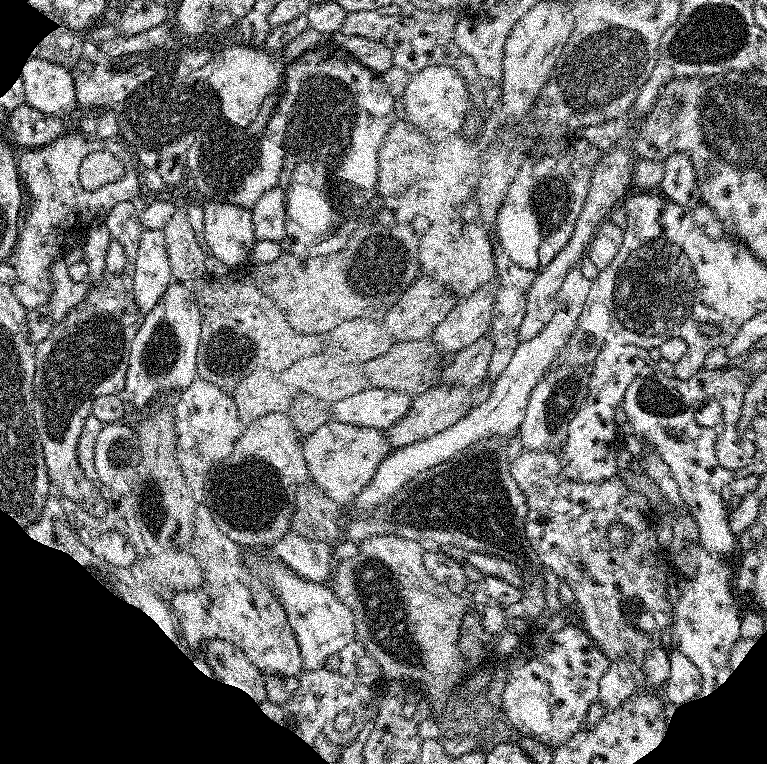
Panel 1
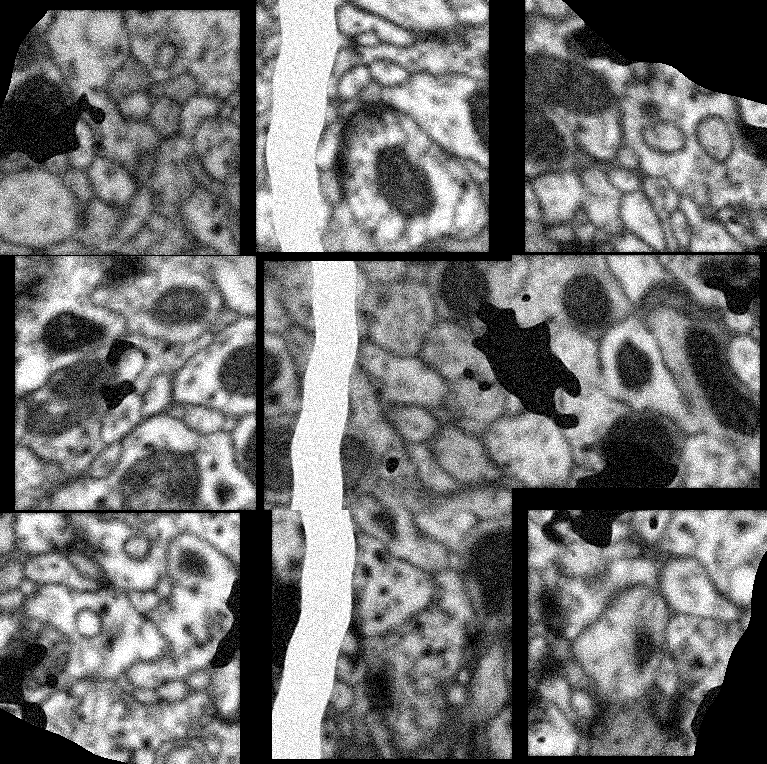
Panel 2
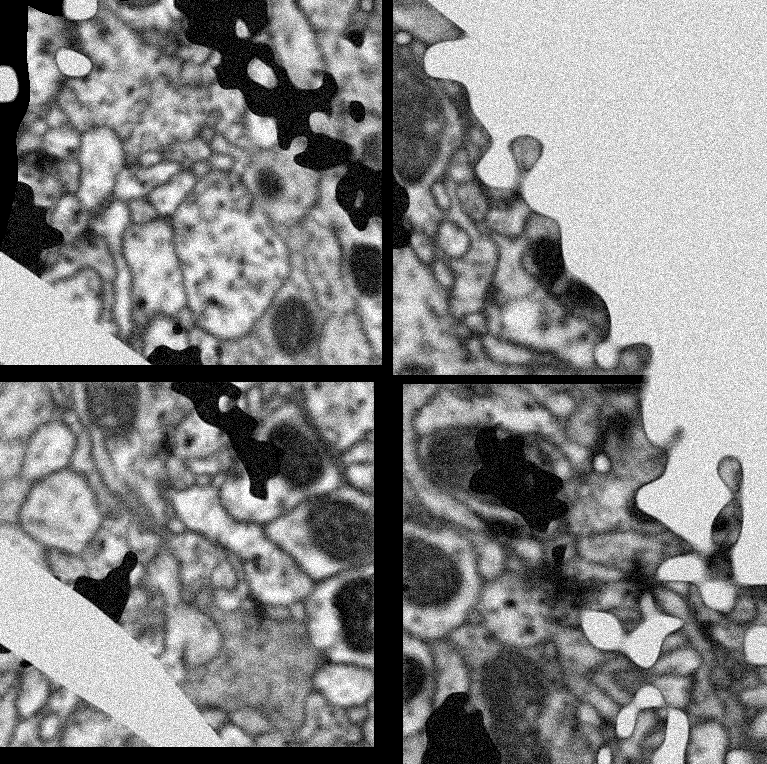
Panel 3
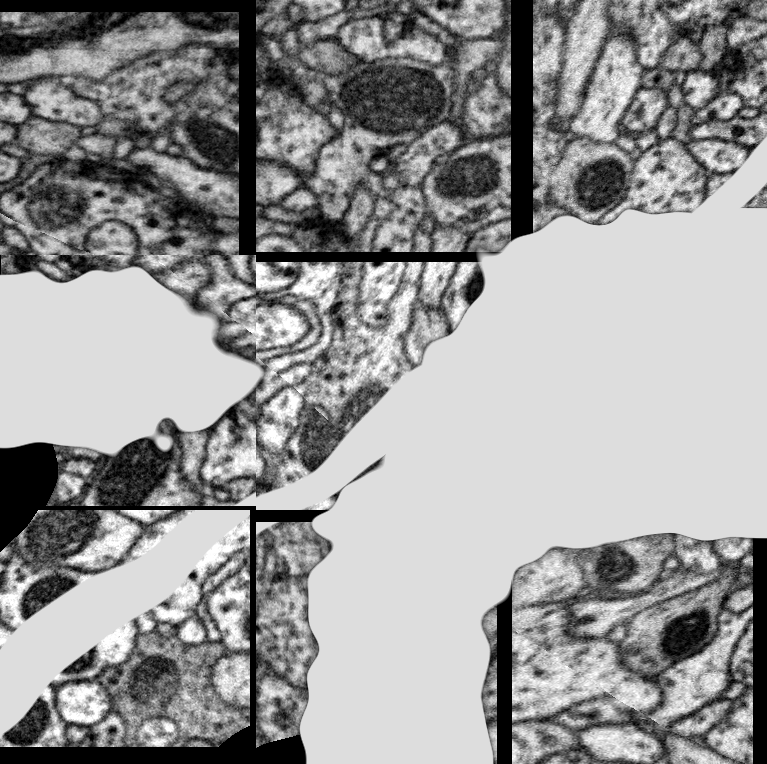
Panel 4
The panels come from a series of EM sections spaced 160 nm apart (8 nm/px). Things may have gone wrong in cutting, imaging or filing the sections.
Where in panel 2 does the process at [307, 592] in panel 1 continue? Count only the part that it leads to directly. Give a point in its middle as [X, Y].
[687, 589]

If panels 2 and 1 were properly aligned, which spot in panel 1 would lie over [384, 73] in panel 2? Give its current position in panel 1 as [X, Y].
[296, 15]

